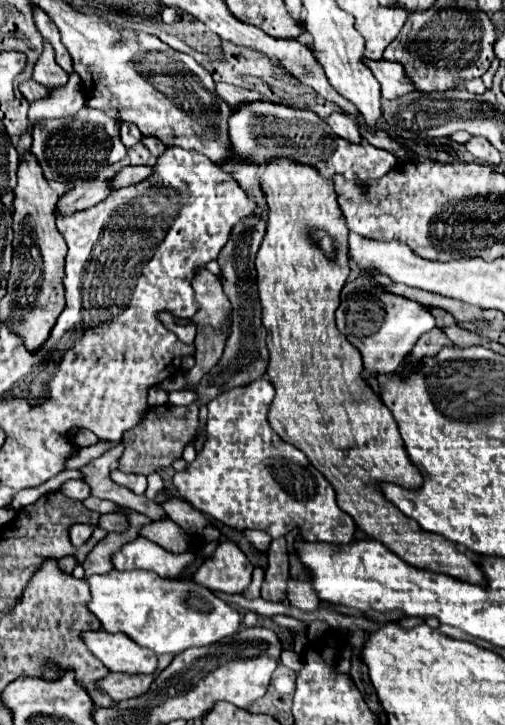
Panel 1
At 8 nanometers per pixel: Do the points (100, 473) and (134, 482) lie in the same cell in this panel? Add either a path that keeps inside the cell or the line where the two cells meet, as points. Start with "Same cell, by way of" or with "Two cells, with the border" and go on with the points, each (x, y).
Two cells, with the border (117, 467), (111, 469), (110, 478), (112, 478), (113, 482), (132, 490), (132, 492), (139, 496), (145, 494)

